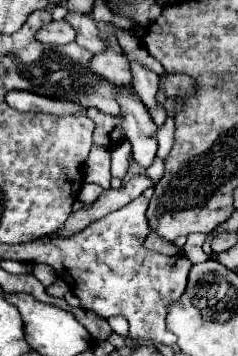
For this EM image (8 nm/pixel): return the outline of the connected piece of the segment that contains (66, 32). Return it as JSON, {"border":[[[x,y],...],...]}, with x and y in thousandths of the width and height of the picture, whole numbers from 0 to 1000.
{"border":[[[214,56],[206,67],[181,67],[155,84],[155,112],[172,124],[223,124],[223,129],[265,129],[315,112],[307,73],[282,56]]]}

